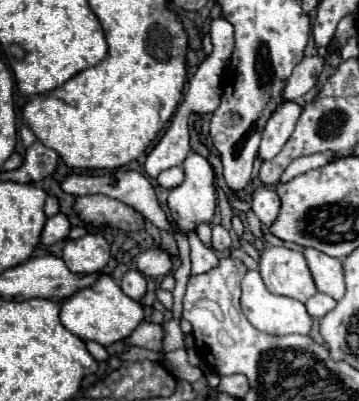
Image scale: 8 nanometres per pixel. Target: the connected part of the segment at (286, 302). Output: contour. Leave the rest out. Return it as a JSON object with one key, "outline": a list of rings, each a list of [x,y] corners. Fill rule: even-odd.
{"outline":[[[250,270],[242,280],[242,310],[254,328],[272,336],[288,336],[288,334],[306,336],[312,330],[312,316],[308,314],[306,306],[294,298],[276,296],[268,292],[258,270]]]}

